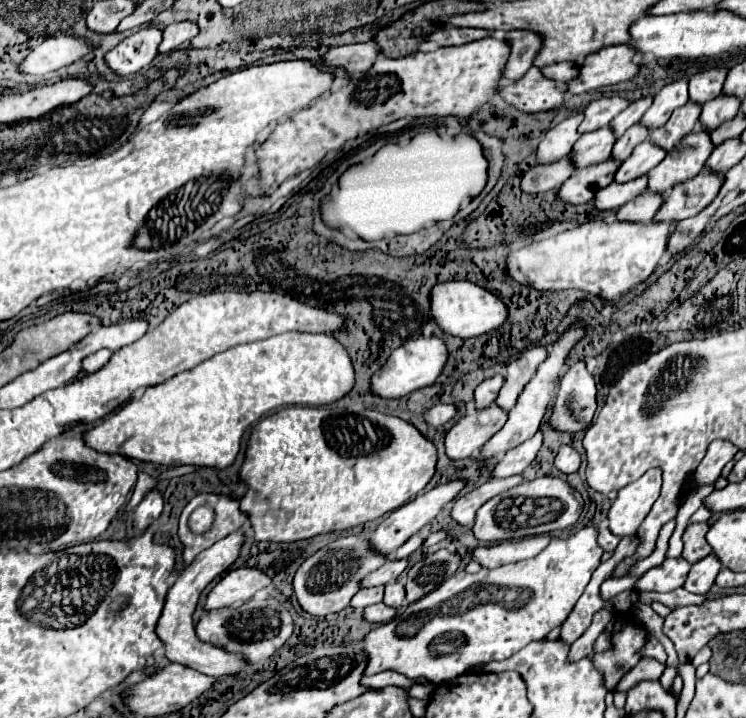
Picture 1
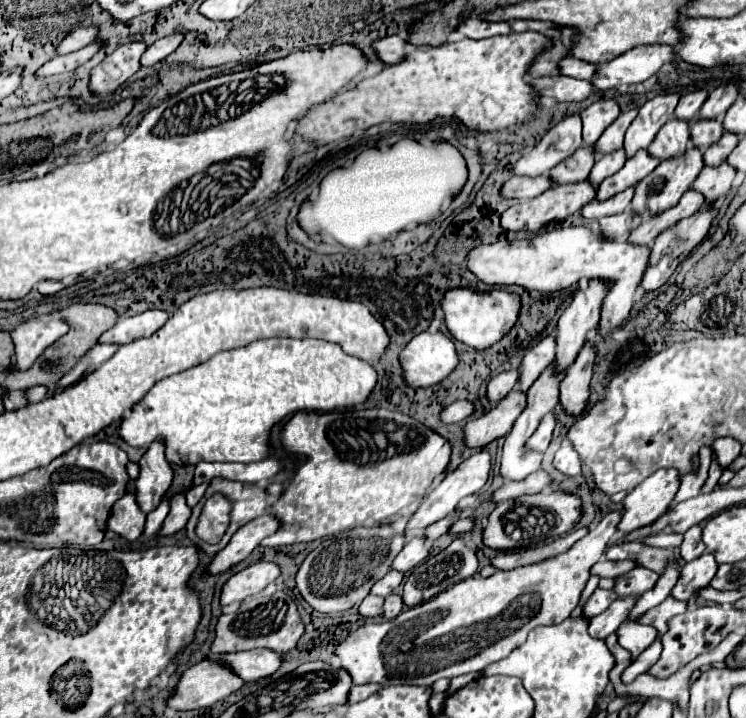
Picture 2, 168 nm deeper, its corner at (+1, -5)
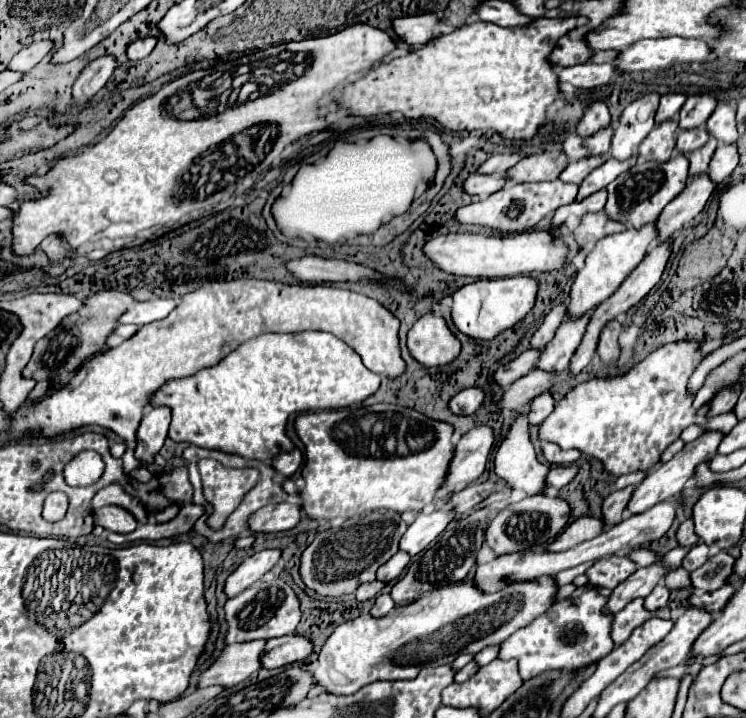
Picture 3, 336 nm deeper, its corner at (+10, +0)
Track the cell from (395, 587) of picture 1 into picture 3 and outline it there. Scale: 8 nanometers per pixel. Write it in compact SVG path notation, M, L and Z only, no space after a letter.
M381 594L381 596L377 596L377 602L375 602L375 606L371 608L371 616L385 616L391 608L395 606L395 602L393 602L393 598L389 596L389 594Z

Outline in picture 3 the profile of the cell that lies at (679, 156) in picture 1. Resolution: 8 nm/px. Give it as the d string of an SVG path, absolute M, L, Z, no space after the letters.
M675 152L667 162L643 162L635 164L629 172L613 180L607 186L609 200L605 204L605 212L609 218L631 224L633 228L641 228L647 222L655 222L661 210L685 188L689 176L689 158L681 152Z

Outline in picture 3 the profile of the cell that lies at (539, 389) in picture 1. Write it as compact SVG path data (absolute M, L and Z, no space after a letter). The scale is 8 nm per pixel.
M655 222L645 224L643 228L629 226L625 232L605 236L603 240L599 240L597 246L593 248L593 252L587 256L583 270L577 272L577 278L571 286L571 292L569 292L569 298L567 298L567 316L565 316L565 320L581 318L589 310L599 306L603 300L607 300L621 286L621 282L637 268L637 264L643 260L645 252L649 250L651 244L655 244L655 240L657 240Z

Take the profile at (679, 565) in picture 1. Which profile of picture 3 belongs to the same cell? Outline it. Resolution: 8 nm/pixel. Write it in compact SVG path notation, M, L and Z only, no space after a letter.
M609 556L609 558L597 560L587 570L587 578L593 586L613 590L617 584L625 582L635 570L637 570L637 564L633 560L629 560L625 556Z

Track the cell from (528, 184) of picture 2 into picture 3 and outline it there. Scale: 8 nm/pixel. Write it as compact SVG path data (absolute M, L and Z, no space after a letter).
M471 174L467 178L467 182L463 184L463 188L469 194L477 194L481 198L487 198L487 196L495 194L497 190L501 190L505 184L507 184L505 176L497 176L497 174Z

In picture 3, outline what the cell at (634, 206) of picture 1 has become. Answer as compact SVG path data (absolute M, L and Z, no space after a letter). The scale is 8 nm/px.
M603 210L595 212L595 214L585 214L581 224L575 230L575 242L581 248L585 248L585 246L591 248L597 240L601 240L601 238L605 238L609 234L617 234L617 232L621 232L625 228L627 228L625 224L611 220Z

